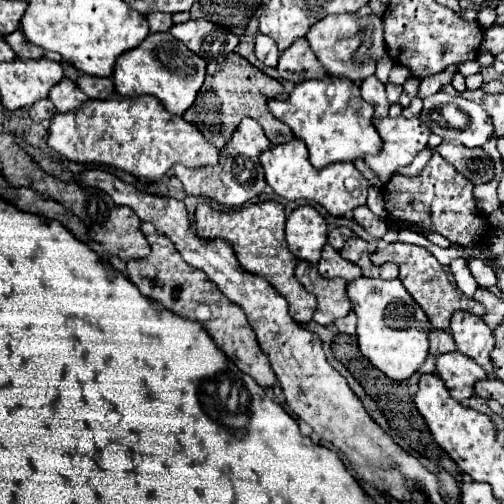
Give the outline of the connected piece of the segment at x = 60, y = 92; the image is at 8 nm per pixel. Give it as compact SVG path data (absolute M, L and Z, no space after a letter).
M64 78L60 84L52 86L50 100L58 112L70 112L74 108L80 108L88 100L88 96L80 92L80 88L72 80Z

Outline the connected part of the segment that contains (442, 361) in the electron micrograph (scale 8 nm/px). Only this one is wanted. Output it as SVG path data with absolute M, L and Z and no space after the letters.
M450 352L436 358L436 374L444 380L450 396L464 402L474 396L476 380L484 380L486 372L462 352Z

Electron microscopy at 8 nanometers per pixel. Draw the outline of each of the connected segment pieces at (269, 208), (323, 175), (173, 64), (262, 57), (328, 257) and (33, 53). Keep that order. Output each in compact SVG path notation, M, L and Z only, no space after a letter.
M260 202L252 204L246 208L236 208L236 210L214 210L208 204L198 204L196 208L196 230L202 238L224 238L234 246L234 252L238 256L238 262L242 264L244 270L262 276L268 280L276 292L286 298L290 316L298 324L306 324L314 310L316 310L316 298L304 290L304 286L298 284L294 278L294 268L298 264L298 258L288 250L286 236L284 236L284 224L286 224L286 214L284 206L278 202Z
M298 138L286 142L286 144L272 146L266 152L262 152L260 164L264 168L266 182L272 186L272 190L278 196L282 196L286 200L318 202L320 206L324 206L328 210L330 216L336 216L336 218L344 216L346 212L350 212L362 204L366 204L368 182L356 170L356 166L352 162L336 162L336 164L330 164L330 166L318 170L308 162L306 144Z
M170 32L150 34L138 48L122 54L114 68L114 86L122 96L142 96L150 94L162 100L164 108L172 114L184 114L204 82L206 60L190 52L180 40Z
M258 34L254 52L256 52L256 58L258 58L264 66L276 68L280 52L278 52L278 48L276 48L276 44L274 44L274 40L272 40L272 38L268 38L268 36L264 36L264 34Z
M330 244L324 246L322 250L322 260L318 262L318 272L324 276L324 278L344 278L346 282L352 282L356 278L362 276L360 268L356 268L356 264L348 264L348 260L344 260L340 256L338 250L334 250Z
M20 28L16 32L12 32L10 36L6 36L6 38L8 38L12 50L20 58L42 58L44 56L44 50L42 48L36 48L32 44L28 44L28 40L26 40L26 36L24 36L24 32Z

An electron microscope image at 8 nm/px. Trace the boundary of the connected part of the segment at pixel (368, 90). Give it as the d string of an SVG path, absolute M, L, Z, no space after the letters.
M370 76L368 80L364 80L364 82L360 84L360 92L362 92L362 98L374 106L378 118L388 116L388 106L390 106L390 102L388 102L388 98L386 98L384 84L382 84L376 76Z

